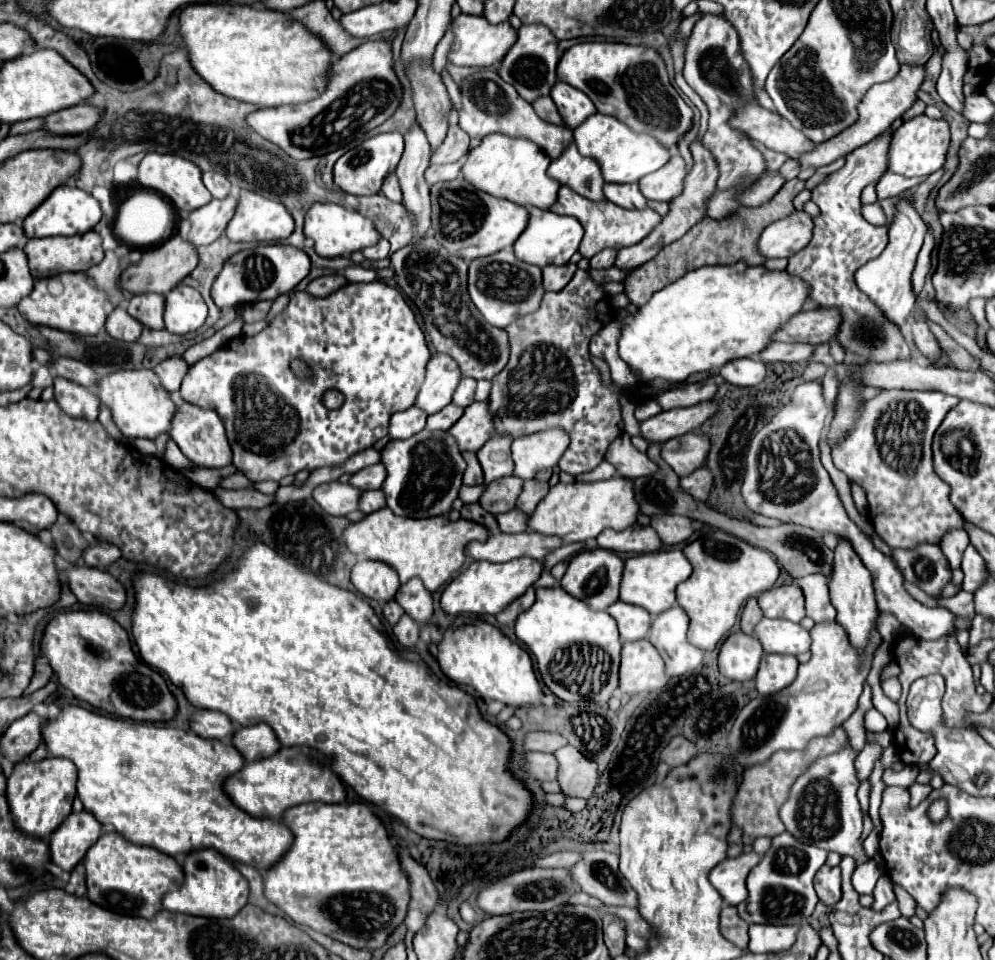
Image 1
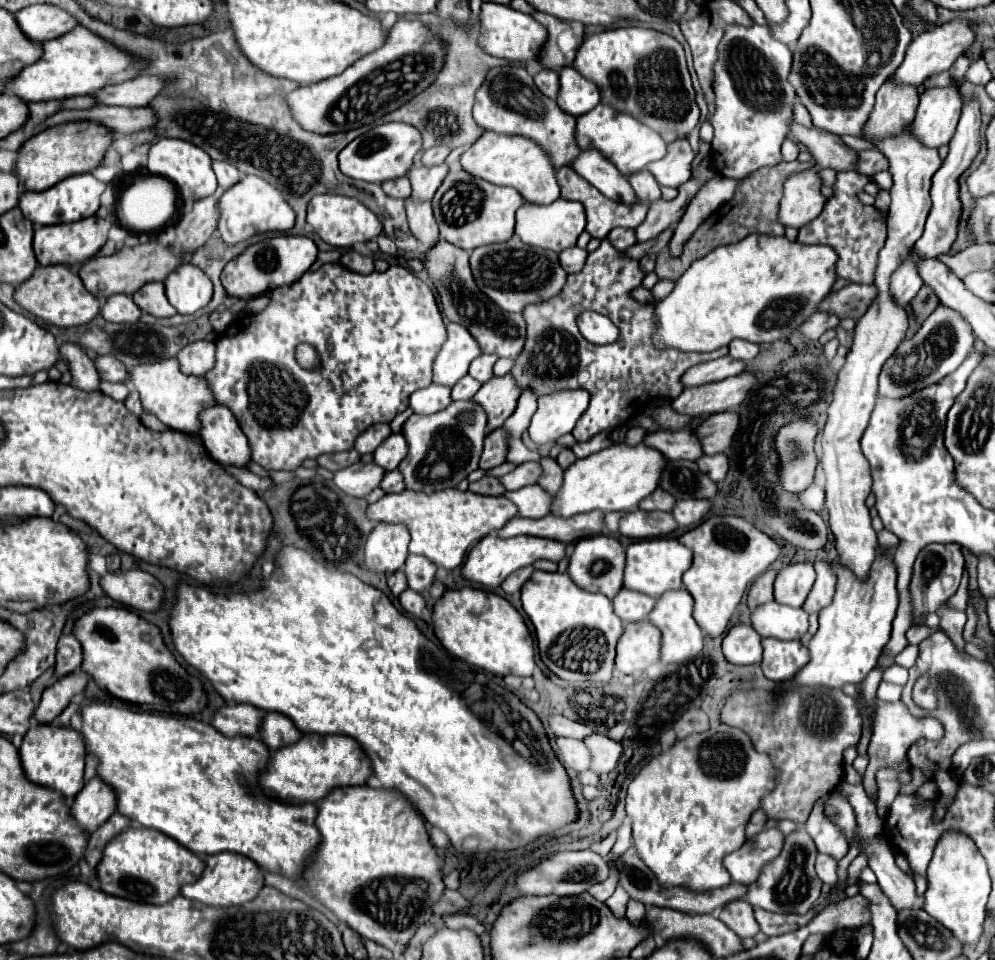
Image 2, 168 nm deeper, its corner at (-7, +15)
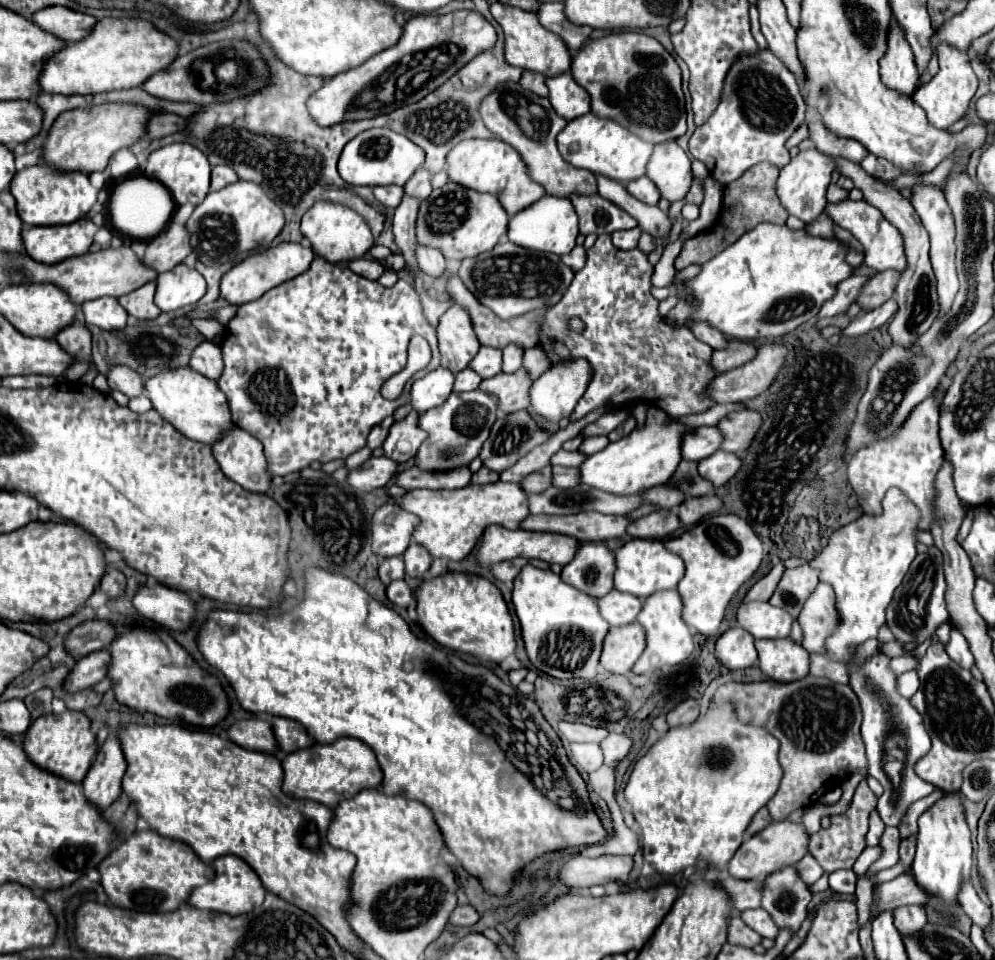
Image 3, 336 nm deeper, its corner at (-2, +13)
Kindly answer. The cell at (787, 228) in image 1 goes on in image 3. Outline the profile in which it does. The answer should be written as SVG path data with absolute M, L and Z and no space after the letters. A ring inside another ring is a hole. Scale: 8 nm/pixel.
M808 148L808 150L800 150L796 158L792 158L782 170L780 170L780 178L776 182L778 188L778 198L782 202L782 206L788 210L788 214L800 218L804 224L812 224L826 206L826 188L830 184L830 174L832 174L834 162L828 154L822 154L816 148Z

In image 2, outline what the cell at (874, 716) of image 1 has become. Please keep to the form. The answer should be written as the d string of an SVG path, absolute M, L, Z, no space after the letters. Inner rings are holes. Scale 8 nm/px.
M881 682L877 690L877 698L883 702L897 702L901 698L901 688L889 682Z

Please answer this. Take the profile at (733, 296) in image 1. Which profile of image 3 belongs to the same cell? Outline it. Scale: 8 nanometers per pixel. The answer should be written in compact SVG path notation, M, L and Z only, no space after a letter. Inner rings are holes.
M770 222L758 224L746 232L738 242L724 248L718 256L708 260L702 266L702 272L688 280L688 288L696 298L696 306L690 306L686 300L680 300L670 312L666 322L670 326L686 326L688 320L706 320L716 326L726 338L736 340L756 340L756 338L780 338L806 320L814 318L822 304L836 294L836 286L852 274L852 266L846 262L844 242L838 238L812 236L802 230L792 230L786 224L776 226Z

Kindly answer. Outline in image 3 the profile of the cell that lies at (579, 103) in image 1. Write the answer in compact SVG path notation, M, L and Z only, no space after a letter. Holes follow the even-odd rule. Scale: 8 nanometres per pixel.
M570 72L546 78L546 86L550 90L548 100L562 118L574 120L590 112L590 96L582 86L576 84Z

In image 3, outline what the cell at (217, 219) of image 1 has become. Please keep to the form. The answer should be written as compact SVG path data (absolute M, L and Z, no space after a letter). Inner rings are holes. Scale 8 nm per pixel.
M170 222L156 238L148 242L142 264L156 270L156 274L172 270L192 252L188 242L188 230L184 226Z

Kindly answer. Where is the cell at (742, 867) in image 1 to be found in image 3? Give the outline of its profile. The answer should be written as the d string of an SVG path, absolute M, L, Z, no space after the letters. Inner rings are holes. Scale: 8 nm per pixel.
M790 820L772 822L768 828L760 830L758 834L754 834L746 842L742 842L742 846L736 850L734 858L728 862L728 872L740 880L764 880L770 874L774 874L786 866L798 864L808 852L808 840L810 840L810 836L808 836L804 824L790 822Z

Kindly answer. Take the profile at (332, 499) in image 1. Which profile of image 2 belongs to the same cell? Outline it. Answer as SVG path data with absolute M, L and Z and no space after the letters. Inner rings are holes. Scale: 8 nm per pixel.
M357 462L343 470L337 470L333 476L333 482L345 494L355 496L355 498L365 498L373 488L379 486L383 474L385 474L385 470L373 462L369 462L369 464Z

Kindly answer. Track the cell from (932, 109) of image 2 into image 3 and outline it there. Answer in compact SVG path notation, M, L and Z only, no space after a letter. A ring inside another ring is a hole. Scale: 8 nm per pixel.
M940 42L938 44L938 60L940 60L940 70L938 74L928 82L928 84L922 84L916 92L914 92L914 102L920 104L928 116L928 120L932 122L932 126L936 128L948 128L950 124L954 124L960 116L966 114L968 110L968 104L970 100L974 98L976 94L976 88L978 88L978 78L970 66L970 58L968 58L968 52L966 50L960 50L952 44L946 44L946 42Z

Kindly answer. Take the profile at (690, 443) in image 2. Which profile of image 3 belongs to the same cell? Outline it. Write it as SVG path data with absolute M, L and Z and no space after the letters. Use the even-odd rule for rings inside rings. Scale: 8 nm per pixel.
M700 426L694 434L688 434L682 442L684 460L702 460L714 454L724 440L724 434L716 426Z

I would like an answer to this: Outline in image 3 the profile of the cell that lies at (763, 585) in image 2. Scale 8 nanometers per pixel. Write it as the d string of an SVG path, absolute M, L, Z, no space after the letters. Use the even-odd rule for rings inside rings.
M776 564L762 580L758 580L758 582L750 588L750 592L746 594L744 602L752 602L752 600L768 602L770 596L774 594L774 590L776 590L776 586L778 586L782 574L784 574L784 564Z

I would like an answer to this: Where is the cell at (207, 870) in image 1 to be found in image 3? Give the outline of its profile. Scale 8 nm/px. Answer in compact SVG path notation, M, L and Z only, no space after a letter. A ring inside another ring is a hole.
M232 854L220 856L214 860L214 870L216 870L216 878L192 892L192 896L190 896L192 906L196 906L200 910L212 910L212 912L224 912L224 914L238 916L264 902L266 890L260 882L258 874L242 858L232 856Z

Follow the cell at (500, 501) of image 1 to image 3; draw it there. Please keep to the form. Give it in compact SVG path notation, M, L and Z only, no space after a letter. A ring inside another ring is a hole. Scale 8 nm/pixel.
M550 466L538 470L538 472L532 472L530 476L526 476L520 486L528 492L528 494L540 494L544 490L548 490L552 486L552 474L550 474Z

